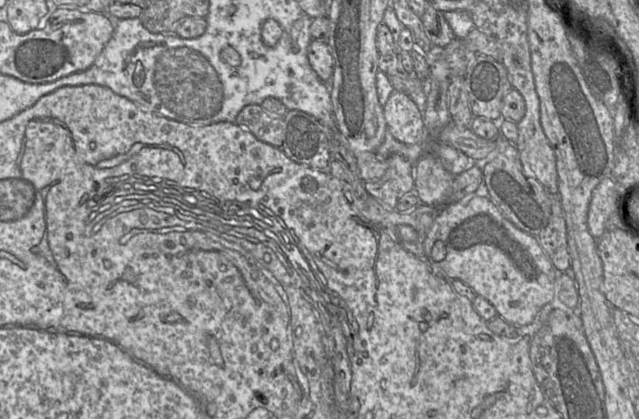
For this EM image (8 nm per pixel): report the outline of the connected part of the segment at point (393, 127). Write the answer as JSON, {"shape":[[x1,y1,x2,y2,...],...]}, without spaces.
{"shape":[[395,91,383,113,387,130,397,141,407,145,427,141,423,114,408,94]]}

